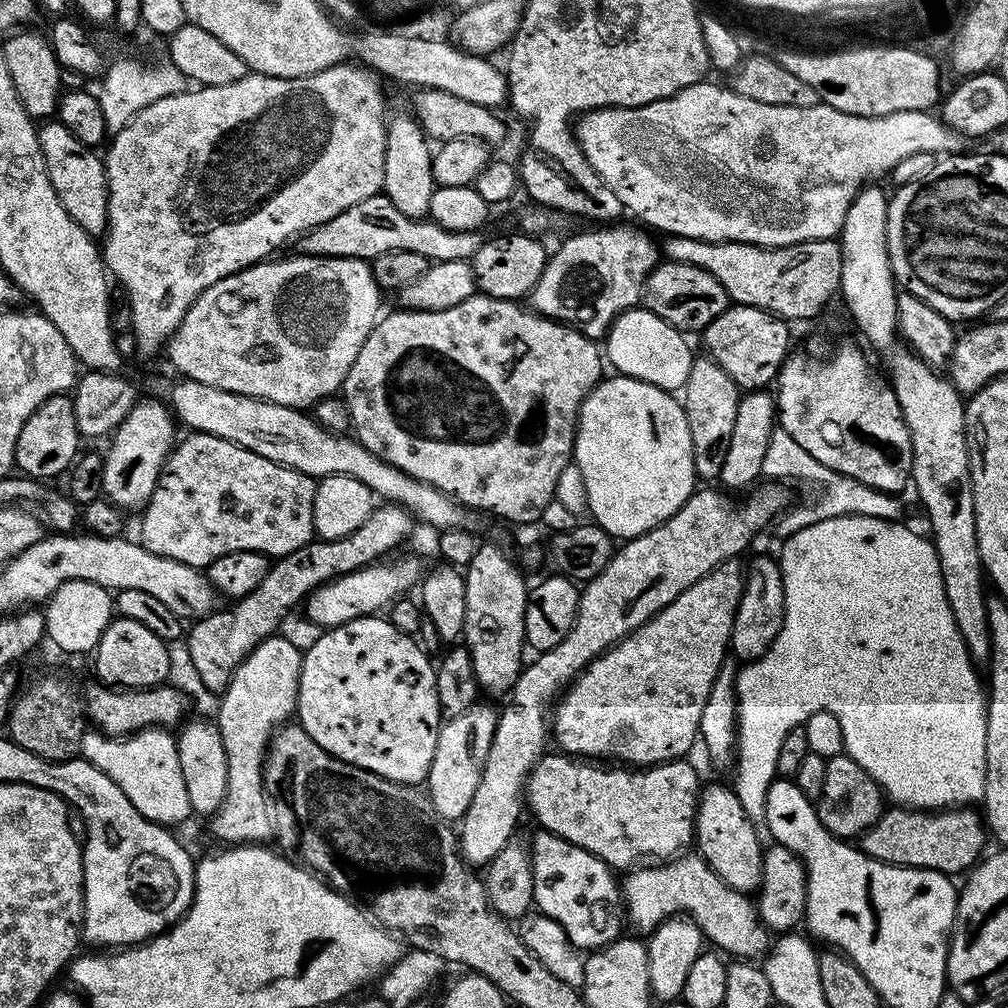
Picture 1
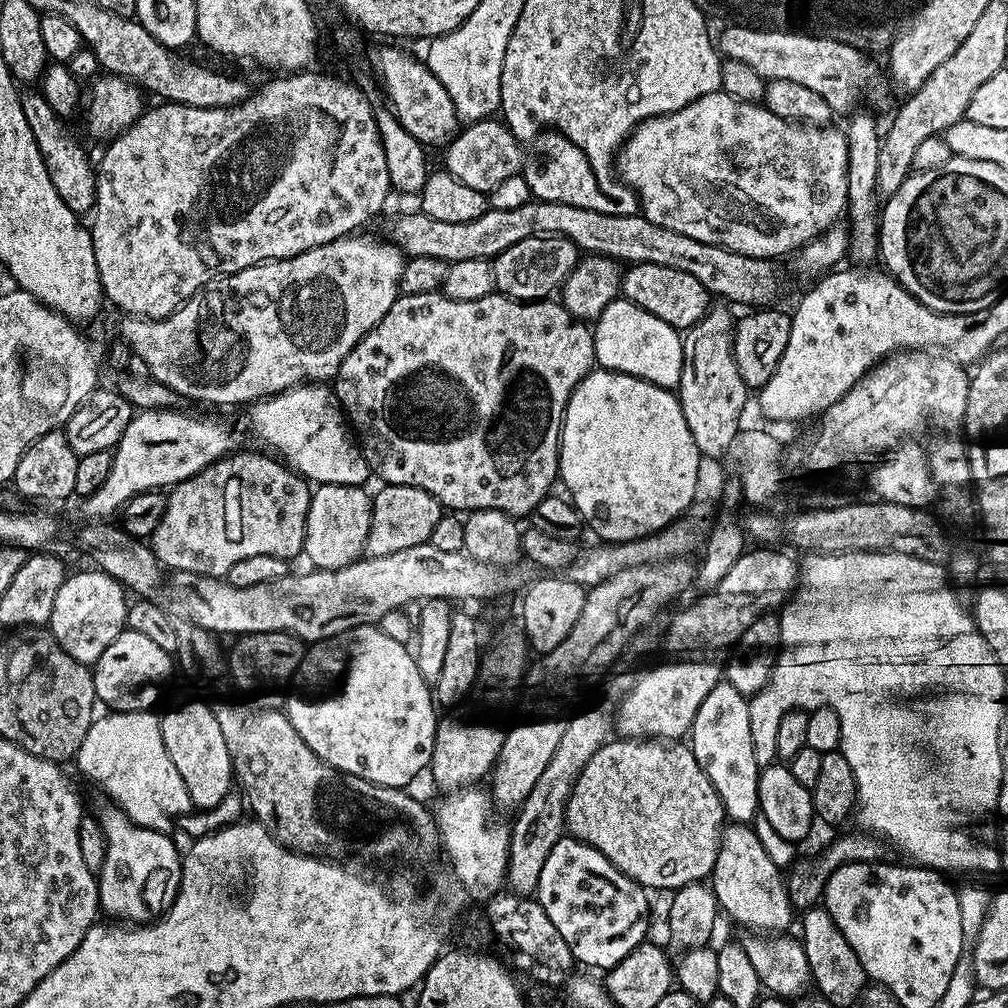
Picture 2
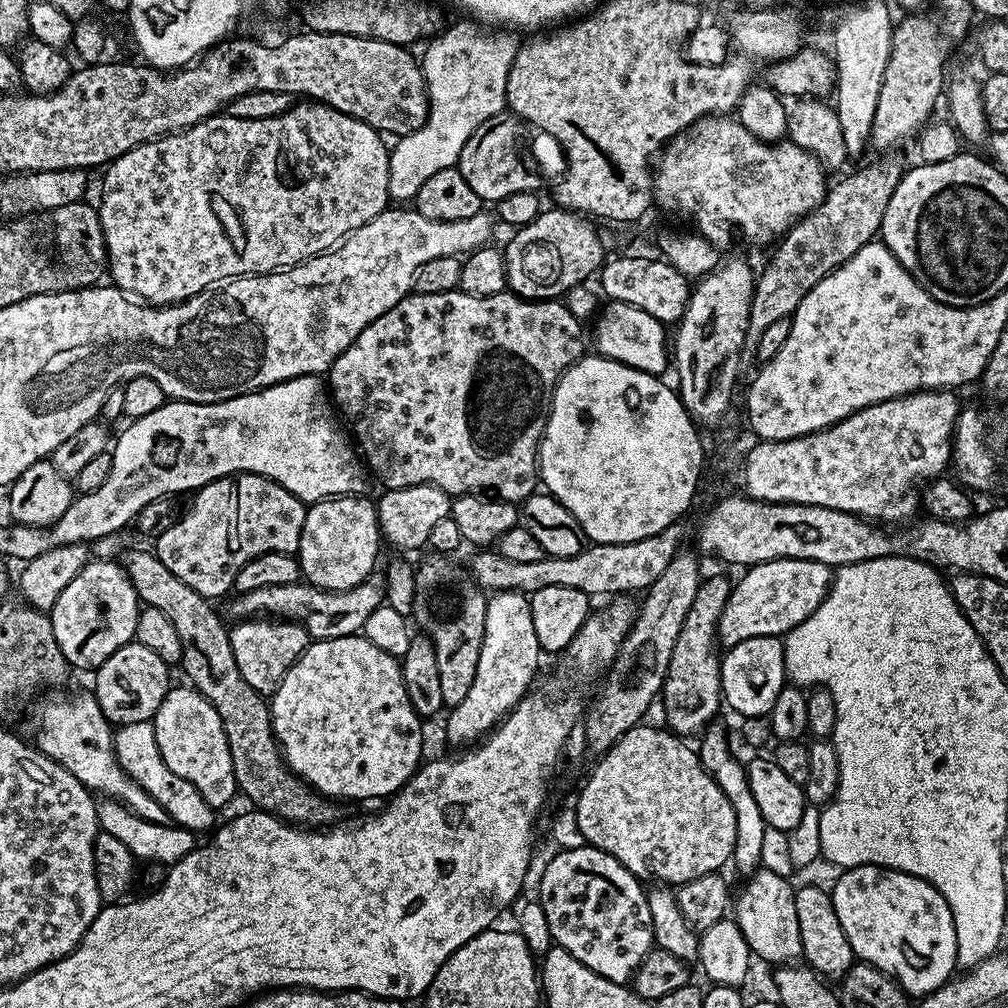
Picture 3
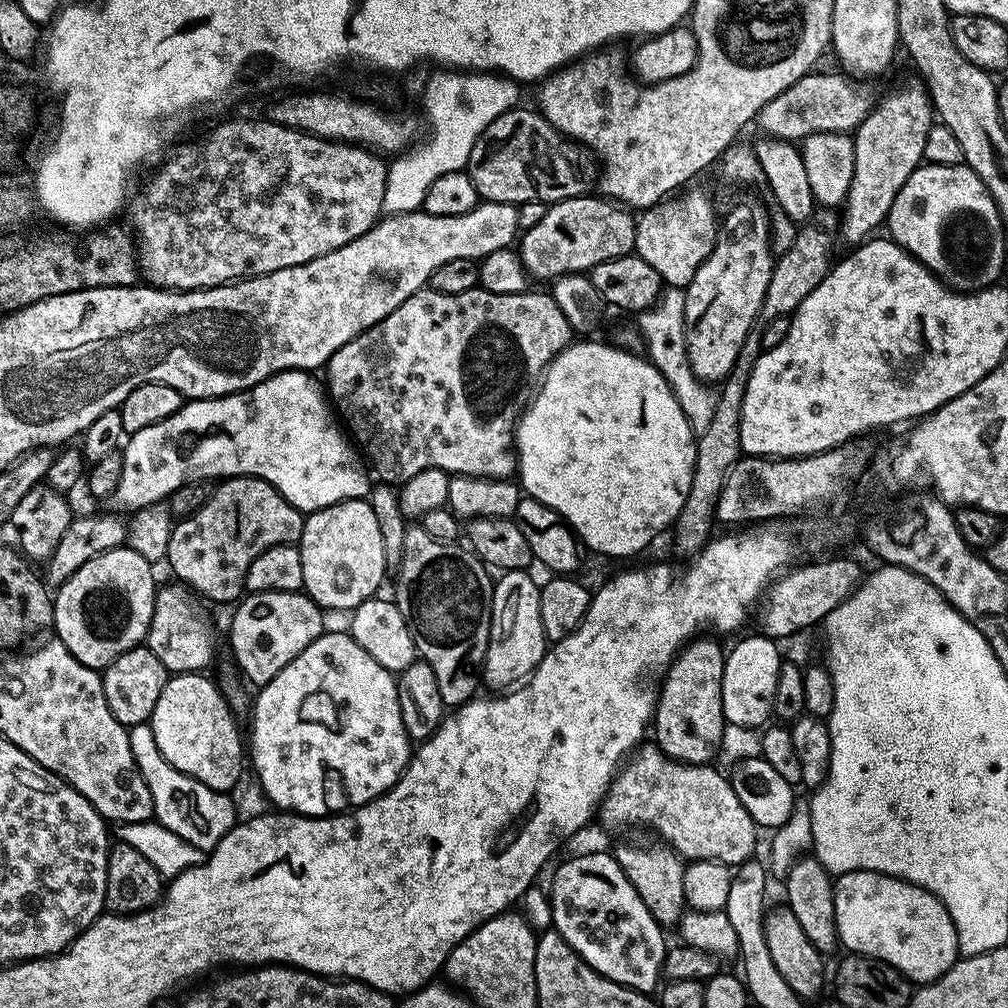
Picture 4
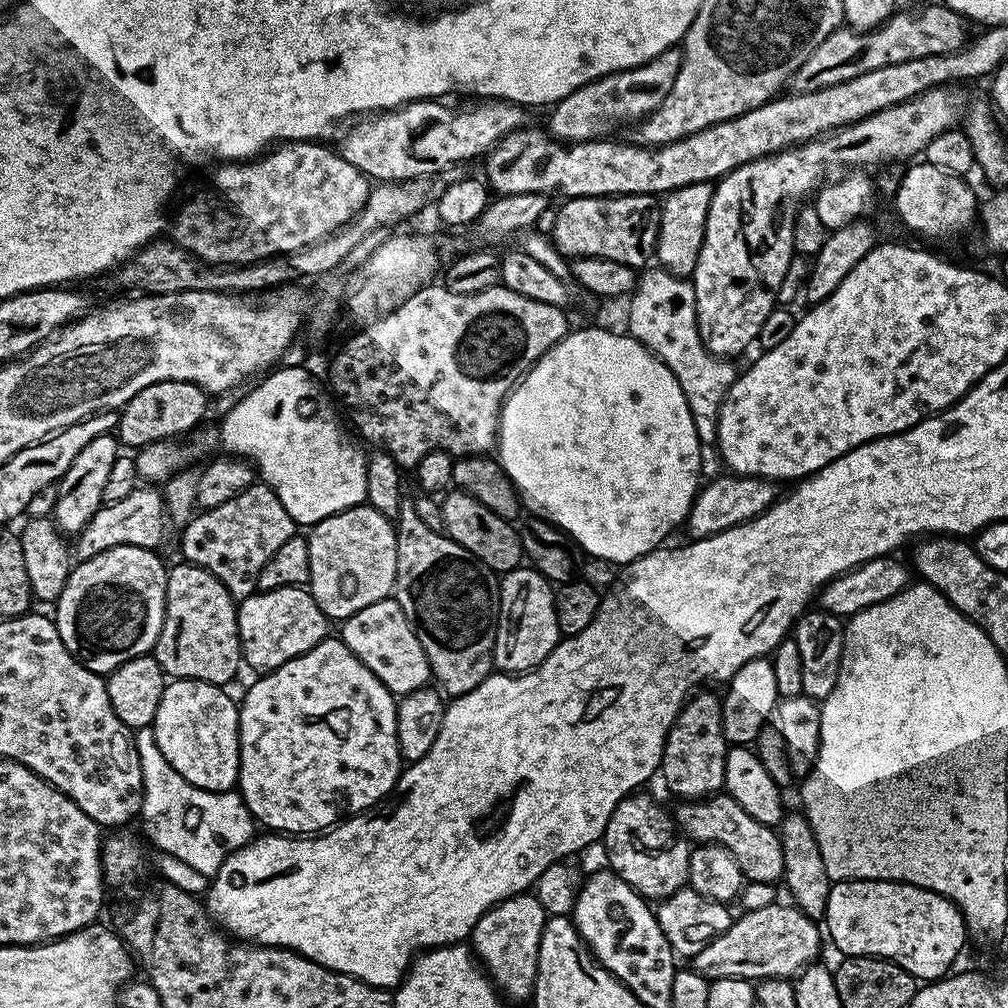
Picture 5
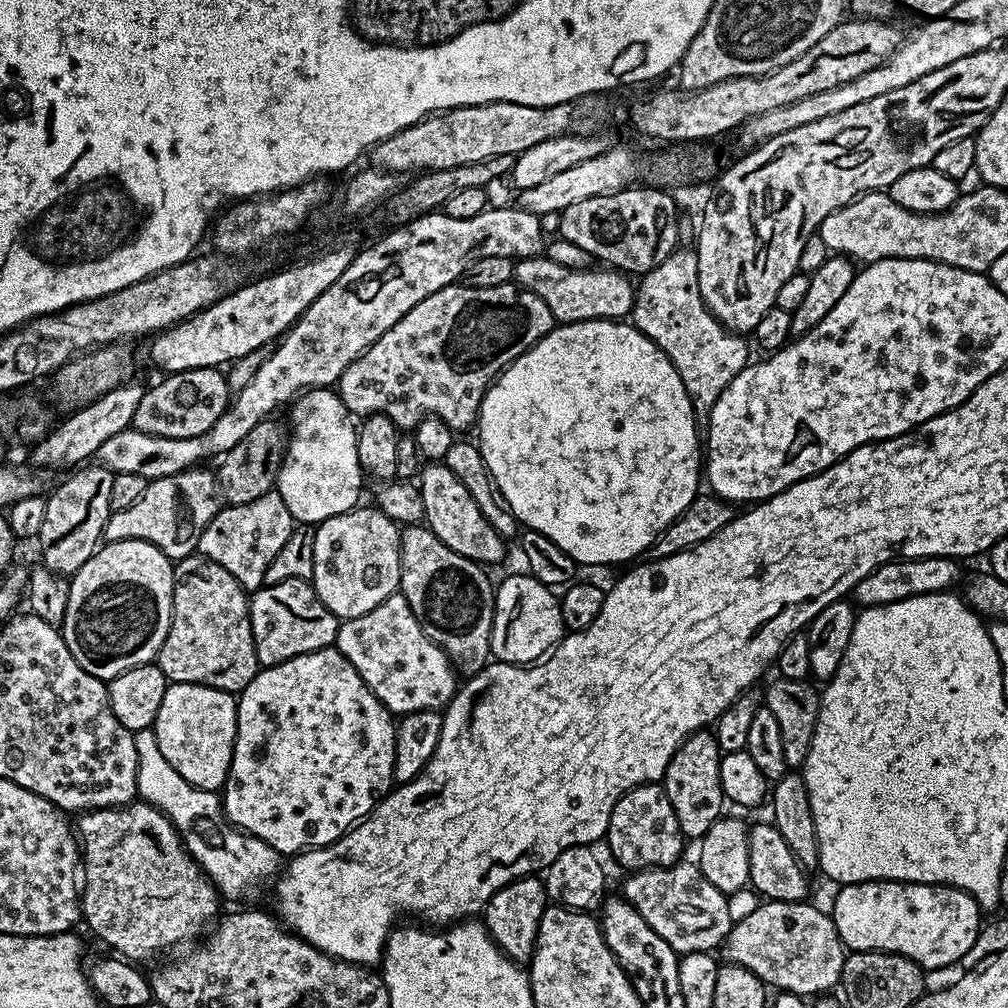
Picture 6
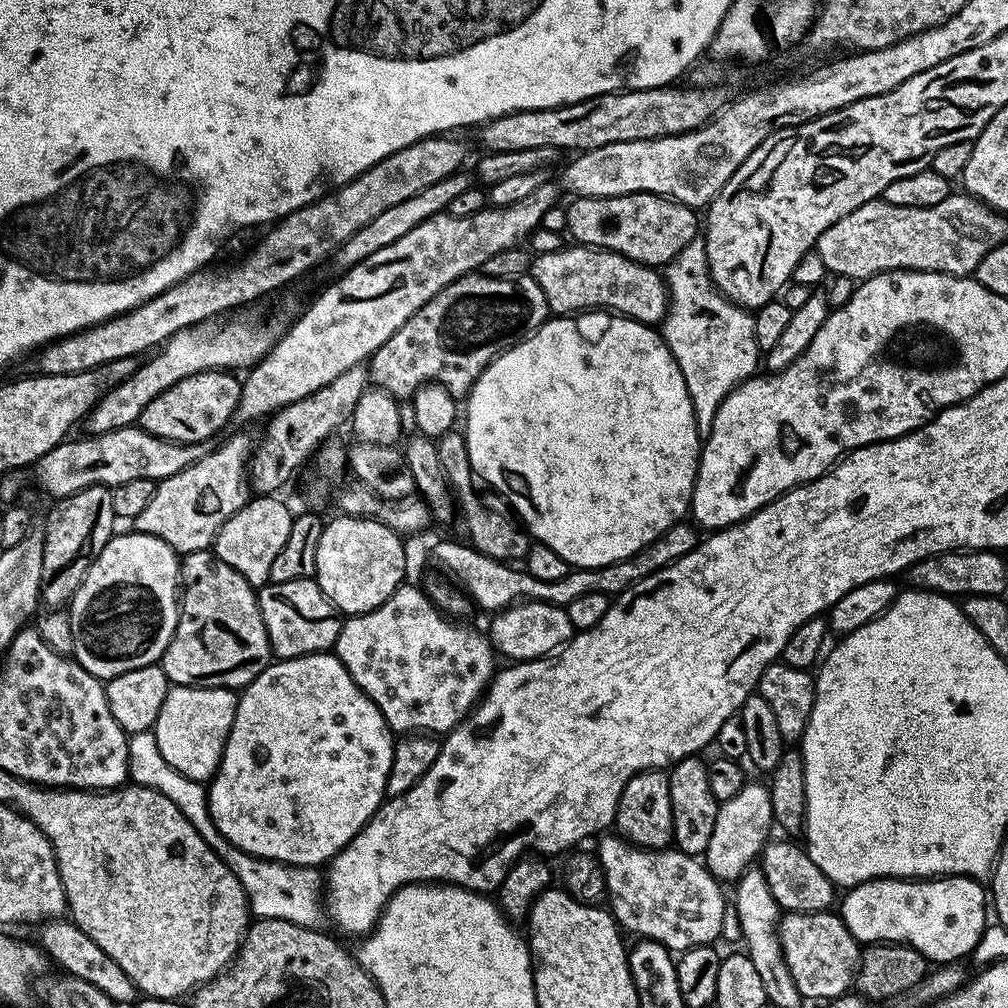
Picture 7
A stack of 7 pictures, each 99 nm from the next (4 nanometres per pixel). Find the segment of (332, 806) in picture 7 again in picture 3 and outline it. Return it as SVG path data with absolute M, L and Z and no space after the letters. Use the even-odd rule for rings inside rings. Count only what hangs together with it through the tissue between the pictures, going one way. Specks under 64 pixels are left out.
M357 634L354 636L343 636L342 638L334 638L333 640L318 640L309 643L308 649L294 662L294 666L290 666L290 670L280 680L280 685L277 686L276 691L271 693L270 696L270 711L272 714L272 733L276 736L276 742L280 745L280 751L283 755L285 764L288 765L288 769L295 772L304 783L308 784L316 791L322 793L329 798L341 798L345 796L348 800L372 800L375 796L384 796L383 798L391 797L393 794L400 791L403 788L404 783L412 777L413 772L416 771L418 765L421 763L422 757L420 757L420 751L424 748L424 736L420 733L420 724L422 724L422 717L414 710L414 706L410 702L410 698L406 694L406 686L404 685L404 679L402 678L402 670L400 669L400 660L397 657L386 654L386 650L378 650L378 646L374 646L374 642L370 642L364 637L363 634Z

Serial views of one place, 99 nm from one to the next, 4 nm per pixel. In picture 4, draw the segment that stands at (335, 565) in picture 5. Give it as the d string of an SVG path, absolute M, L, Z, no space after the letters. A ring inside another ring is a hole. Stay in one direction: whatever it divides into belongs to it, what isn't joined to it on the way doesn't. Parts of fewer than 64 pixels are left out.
M361 498L358 500L343 500L341 504L335 504L329 508L323 508L317 512L309 512L304 518L304 529L298 541L298 547L302 554L302 578L304 579L303 591L310 597L316 604L319 604L321 609L329 610L328 608L345 608L351 610L362 602L373 599L377 595L376 592L380 588L380 583L383 582L384 576L388 572L386 564L386 555L383 550L382 533L378 528L378 521L374 516L374 510L371 508L367 499Z

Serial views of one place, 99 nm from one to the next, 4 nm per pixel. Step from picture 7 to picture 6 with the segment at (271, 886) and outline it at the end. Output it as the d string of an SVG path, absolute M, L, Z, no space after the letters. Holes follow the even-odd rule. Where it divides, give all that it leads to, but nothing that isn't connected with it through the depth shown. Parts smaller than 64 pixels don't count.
M144 728L135 733L138 750L138 778L136 790L139 799L145 804L152 804L176 827L176 832L184 841L184 848L200 864L200 869L207 874L216 886L221 897L232 900L256 900L264 883L281 871L281 853L274 851L266 842L245 835L240 829L232 827L224 816L221 797L215 792L196 788L158 750L156 734L152 728Z

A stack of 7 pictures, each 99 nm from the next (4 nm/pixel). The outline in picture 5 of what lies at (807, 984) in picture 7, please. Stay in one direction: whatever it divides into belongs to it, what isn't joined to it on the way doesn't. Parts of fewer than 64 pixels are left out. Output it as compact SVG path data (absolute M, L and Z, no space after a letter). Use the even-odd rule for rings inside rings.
M775 902L762 906L761 909L750 909L742 916L737 915L731 926L718 938L711 940L698 954L690 958L690 966L698 974L705 976L710 982L718 978L742 978L753 982L761 982L776 977L792 978L804 971L809 964L817 959L820 952L820 936L822 940L822 928L817 921L811 920L806 914L802 914L799 908L791 903Z

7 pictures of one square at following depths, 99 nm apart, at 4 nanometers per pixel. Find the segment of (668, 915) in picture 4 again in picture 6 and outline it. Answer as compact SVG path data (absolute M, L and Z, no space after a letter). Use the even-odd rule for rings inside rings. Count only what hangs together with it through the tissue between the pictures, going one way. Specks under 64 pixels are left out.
M663 783L639 784L637 788L631 788L618 798L614 810L610 814L608 831L606 833L606 845L612 851L612 856L627 870L639 870L642 868L669 868L671 864L681 863L686 845L686 837L678 826L678 818L674 814L674 806L666 794Z

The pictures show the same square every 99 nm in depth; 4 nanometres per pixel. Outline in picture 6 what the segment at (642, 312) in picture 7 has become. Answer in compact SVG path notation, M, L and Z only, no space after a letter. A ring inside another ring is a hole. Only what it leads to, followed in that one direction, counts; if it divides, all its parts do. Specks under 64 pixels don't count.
M547 254L515 261L514 280L530 294L538 294L538 298L550 306L553 321L560 324L577 324L583 320L623 321L636 301L633 281L628 281L631 279L625 273L611 266L570 270L570 266L550 262Z

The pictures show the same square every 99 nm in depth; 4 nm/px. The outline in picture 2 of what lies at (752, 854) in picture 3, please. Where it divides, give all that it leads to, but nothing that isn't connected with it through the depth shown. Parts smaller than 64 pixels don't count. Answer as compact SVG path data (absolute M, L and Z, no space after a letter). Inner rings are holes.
M721 680L698 706L688 735L695 761L710 778L723 803L725 815L733 823L751 823L759 813L758 782L762 770L754 758L753 727L749 699L727 680Z

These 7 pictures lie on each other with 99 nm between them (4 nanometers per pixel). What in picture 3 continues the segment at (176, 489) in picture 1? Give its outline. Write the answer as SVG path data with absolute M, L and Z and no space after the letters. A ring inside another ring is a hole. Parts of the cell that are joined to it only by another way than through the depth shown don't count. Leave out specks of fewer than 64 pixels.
M252 472L223 476L205 488L196 489L191 500L192 505L181 511L174 526L155 537L154 551L166 570L178 574L198 594L217 598L231 593L236 569L262 554L299 553L302 526L308 513L305 501L264 476Z

